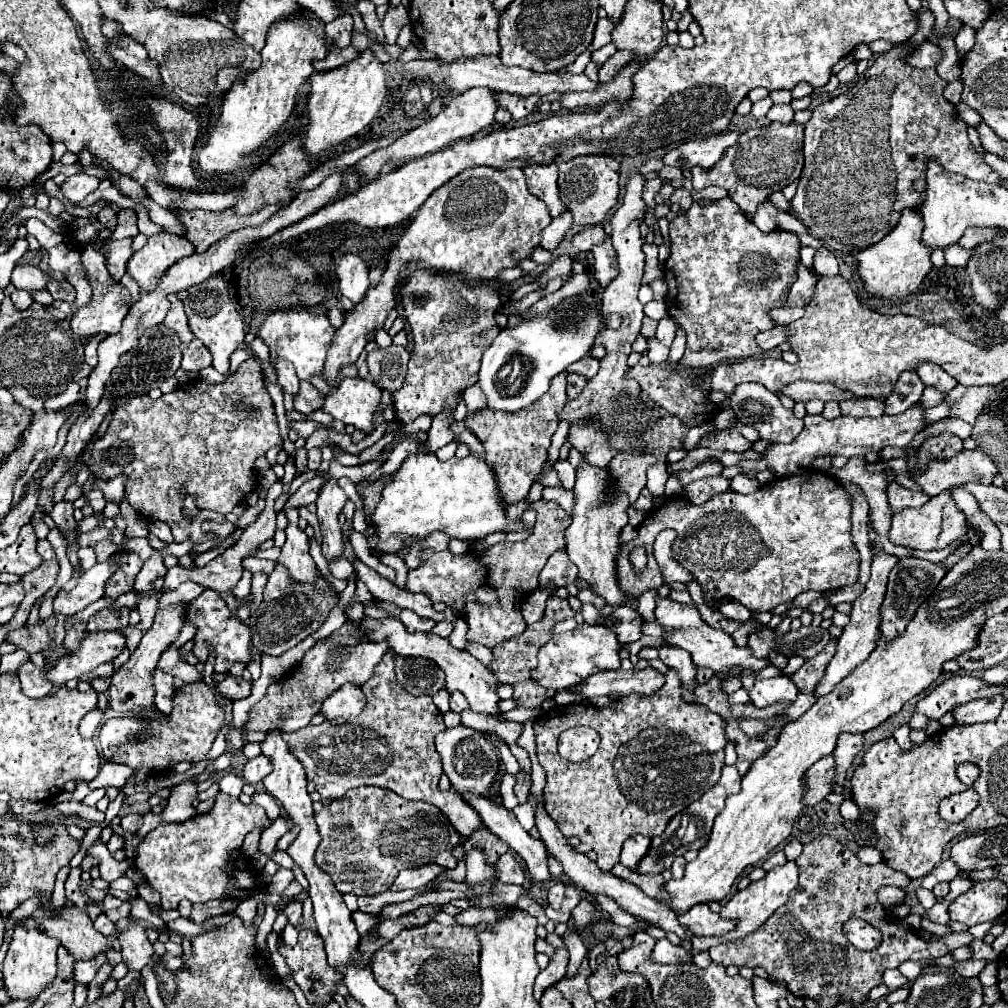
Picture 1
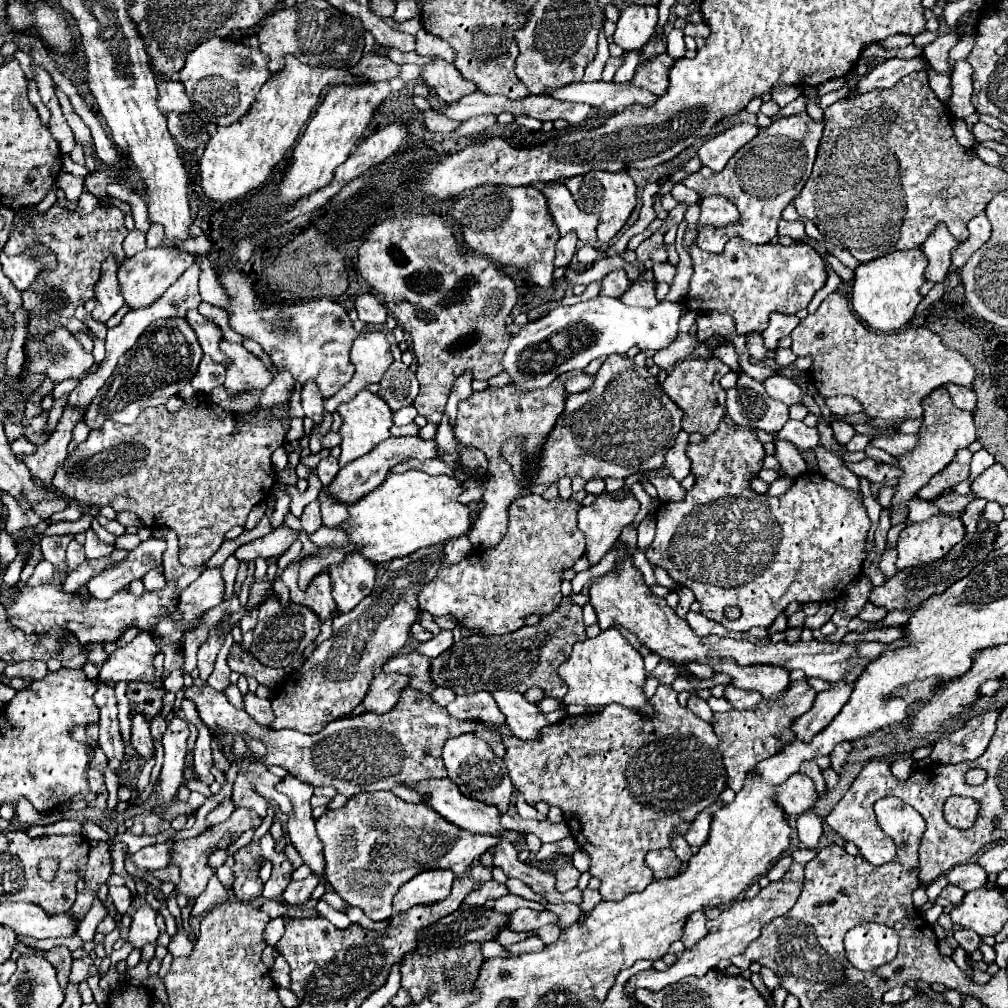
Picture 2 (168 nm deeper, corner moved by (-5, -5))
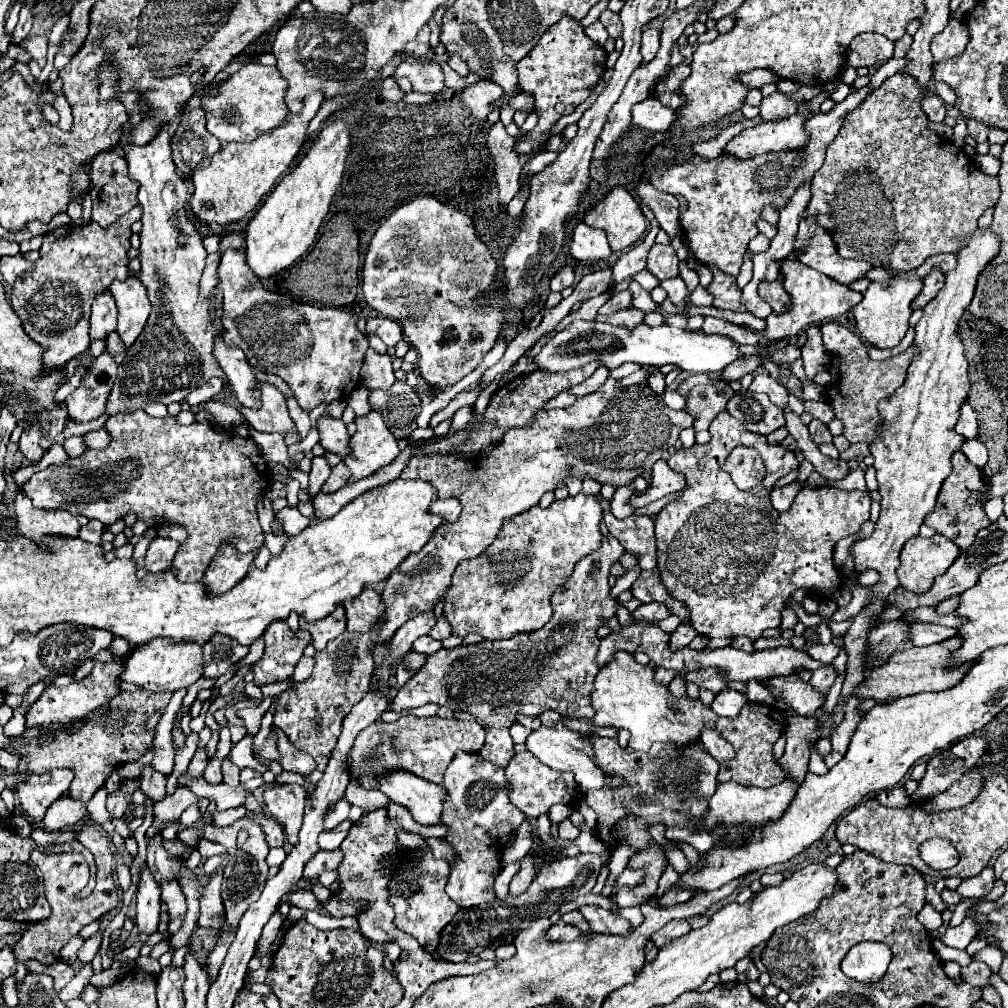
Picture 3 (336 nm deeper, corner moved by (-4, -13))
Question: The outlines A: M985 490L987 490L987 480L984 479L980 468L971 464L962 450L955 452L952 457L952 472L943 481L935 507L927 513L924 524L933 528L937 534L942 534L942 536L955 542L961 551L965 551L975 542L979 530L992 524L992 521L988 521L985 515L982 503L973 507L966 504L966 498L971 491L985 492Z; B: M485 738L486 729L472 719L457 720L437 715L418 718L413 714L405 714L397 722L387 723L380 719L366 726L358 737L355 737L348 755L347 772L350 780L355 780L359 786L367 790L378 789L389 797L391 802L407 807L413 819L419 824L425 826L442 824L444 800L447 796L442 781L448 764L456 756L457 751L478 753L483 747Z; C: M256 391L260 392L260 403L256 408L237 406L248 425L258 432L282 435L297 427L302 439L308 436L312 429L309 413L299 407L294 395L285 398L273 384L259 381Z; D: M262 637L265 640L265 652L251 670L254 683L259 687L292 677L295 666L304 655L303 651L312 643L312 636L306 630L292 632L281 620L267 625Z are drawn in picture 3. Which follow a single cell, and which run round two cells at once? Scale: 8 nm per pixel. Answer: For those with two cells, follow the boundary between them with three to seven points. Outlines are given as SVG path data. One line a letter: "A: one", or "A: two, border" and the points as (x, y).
A: one
B: two, border (441, 784), (429, 781), (410, 772), (393, 770), (380, 774), (377, 777), (378, 788)
C: two, border (286, 398), (288, 414), (294, 426)
D: one

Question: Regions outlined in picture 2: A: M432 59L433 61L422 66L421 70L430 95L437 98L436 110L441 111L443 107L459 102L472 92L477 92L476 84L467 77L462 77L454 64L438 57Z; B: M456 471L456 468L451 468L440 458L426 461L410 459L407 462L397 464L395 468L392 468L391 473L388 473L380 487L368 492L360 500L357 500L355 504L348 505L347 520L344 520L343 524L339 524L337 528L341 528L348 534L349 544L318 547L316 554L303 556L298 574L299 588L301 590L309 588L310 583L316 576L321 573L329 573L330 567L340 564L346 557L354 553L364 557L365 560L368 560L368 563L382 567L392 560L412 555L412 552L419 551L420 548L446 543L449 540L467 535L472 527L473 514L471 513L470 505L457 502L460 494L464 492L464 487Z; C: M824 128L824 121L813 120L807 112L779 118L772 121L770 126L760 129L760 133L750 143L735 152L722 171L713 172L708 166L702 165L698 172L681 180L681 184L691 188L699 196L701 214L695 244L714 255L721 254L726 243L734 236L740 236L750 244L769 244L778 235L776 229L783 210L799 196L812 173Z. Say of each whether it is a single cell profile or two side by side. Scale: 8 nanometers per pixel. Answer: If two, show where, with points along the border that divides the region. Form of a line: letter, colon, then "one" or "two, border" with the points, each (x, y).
A: one
B: two, border (391, 473), (400, 473), (408, 469), (420, 469), (430, 474), (456, 476)
C: two, border (699, 201), (708, 195), (723, 195), (738, 212), (734, 222), (699, 227)

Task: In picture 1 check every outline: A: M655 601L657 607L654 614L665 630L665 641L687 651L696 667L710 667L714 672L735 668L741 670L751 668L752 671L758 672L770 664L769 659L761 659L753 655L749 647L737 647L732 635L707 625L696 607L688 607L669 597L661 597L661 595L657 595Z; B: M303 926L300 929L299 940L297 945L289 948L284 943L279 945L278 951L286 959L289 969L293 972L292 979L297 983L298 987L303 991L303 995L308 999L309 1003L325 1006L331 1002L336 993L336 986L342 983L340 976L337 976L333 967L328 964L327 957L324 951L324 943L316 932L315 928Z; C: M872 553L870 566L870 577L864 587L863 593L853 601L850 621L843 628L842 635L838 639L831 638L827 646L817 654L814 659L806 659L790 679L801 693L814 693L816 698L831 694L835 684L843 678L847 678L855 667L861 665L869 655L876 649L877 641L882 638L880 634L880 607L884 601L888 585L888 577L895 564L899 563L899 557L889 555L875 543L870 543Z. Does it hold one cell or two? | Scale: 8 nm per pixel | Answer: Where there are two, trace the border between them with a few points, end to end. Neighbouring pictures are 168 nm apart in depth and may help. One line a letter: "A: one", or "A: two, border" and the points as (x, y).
A: one
B: one
C: two, border (838, 639), (834, 655), (824, 668), (822, 676), (814, 688), (814, 692)

